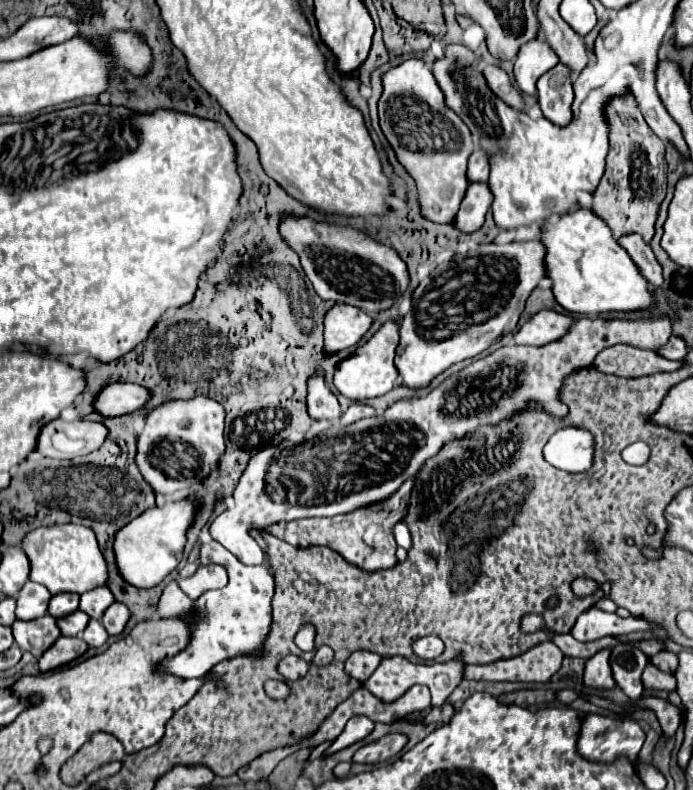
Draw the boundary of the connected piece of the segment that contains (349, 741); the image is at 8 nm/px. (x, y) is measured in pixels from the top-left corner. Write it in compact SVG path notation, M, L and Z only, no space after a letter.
M353 717L347 727L343 729L343 733L335 739L335 743L325 751L325 753L333 753L333 751L339 751L339 749L345 749L349 745L353 745L355 741L361 741L365 739L369 733L373 731L373 721L367 719L367 717Z

